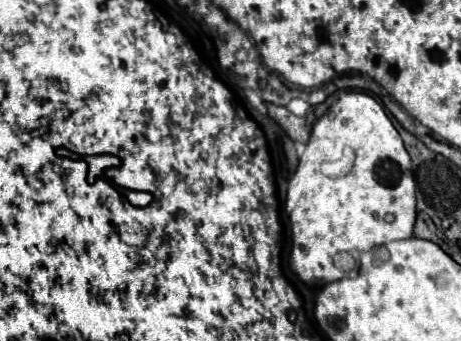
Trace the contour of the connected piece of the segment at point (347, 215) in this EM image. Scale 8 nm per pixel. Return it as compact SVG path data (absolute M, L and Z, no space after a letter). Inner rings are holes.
M343 91L335 105L313 125L311 139L305 145L305 153L301 163L289 181L287 191L287 215L291 223L291 271L313 289L321 289L327 283L355 277L359 273L359 255L373 247L381 247L389 241L409 239L413 237L417 205L415 205L415 179L411 171L411 159L405 151L405 145L393 127L391 119L387 117L385 109L367 93L357 91ZM337 147L353 147L355 163L353 169L339 169L350 172L345 177L327 177L321 173L321 163L333 159L333 149ZM387 215L393 215L393 223L387 223Z

